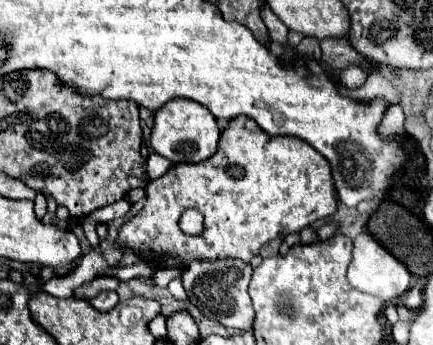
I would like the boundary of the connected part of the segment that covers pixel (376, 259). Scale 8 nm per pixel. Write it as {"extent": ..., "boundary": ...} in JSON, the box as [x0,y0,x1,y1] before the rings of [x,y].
{"extent":[348,232,410,302],"boundary":[[[360,232],[358,238],[354,240],[354,252],[352,252],[350,268],[348,268],[348,280],[360,292],[378,296],[384,302],[388,302],[388,300],[392,300],[396,296],[402,296],[408,290],[408,286],[410,286],[410,272],[384,246],[380,246],[368,232]]]}

